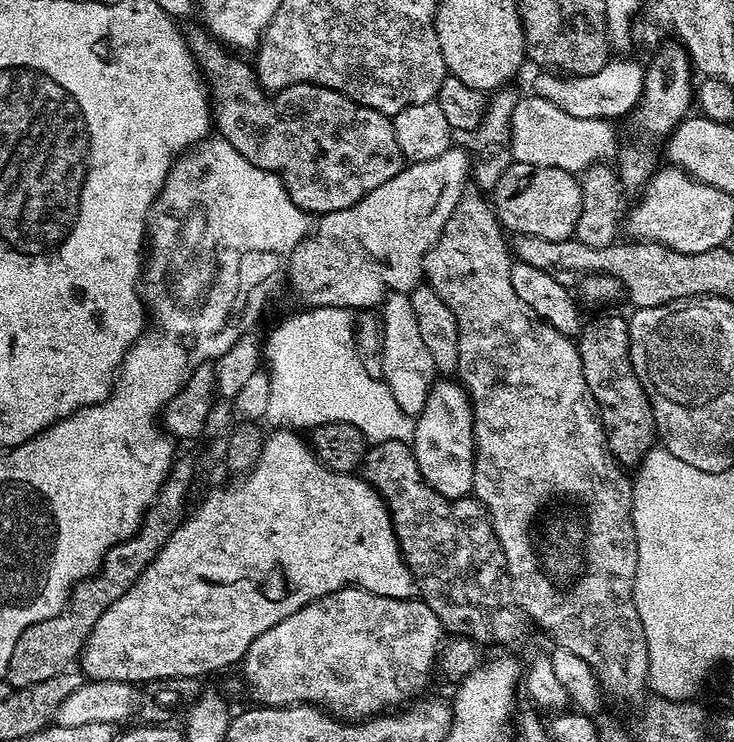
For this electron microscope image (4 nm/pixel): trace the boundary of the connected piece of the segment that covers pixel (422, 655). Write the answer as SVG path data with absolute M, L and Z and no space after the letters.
M349 586L340 588L337 592L331 592L306 606L302 606L302 610L290 614L290 618L282 618L282 622L278 622L278 626L270 626L270 630L266 630L266 634L258 634L258 638L254 638L254 642L250 642L250 646L246 650L242 669L244 668L244 680L248 683L248 688L252 691L253 698L256 699L253 701L257 705L266 708L285 708L295 704L315 704L317 708L322 708L325 712L330 712L341 720L363 722L371 716L378 716L387 713L389 710L399 709L401 706L423 697L427 693L424 691L427 690L428 683L432 680L432 671L437 671L445 640L446 629L441 624L438 614L434 614L434 610L430 610L430 606L425 604L423 600L419 598L410 600L386 598L359 586Z

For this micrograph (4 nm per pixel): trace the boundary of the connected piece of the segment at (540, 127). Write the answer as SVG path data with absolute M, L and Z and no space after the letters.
M524 96L515 107L512 117L512 156L519 164L580 174L589 166L609 161L617 155L618 145L612 127L606 120L574 118L548 99Z

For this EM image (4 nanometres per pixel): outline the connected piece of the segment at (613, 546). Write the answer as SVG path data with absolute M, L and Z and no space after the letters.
M465 194L457 204L452 217L446 222L441 236L425 256L423 279L454 310L458 322L458 380L463 384L472 400L474 414L474 442L476 458L474 460L474 478L472 492L475 499L488 511L488 521L492 523L494 534L502 546L504 564L508 568L508 577L512 579L512 591L531 623L552 635L552 644L578 654L582 662L592 667L592 673L600 683L601 689L620 700L636 700L646 692L648 682L648 651L646 650L646 630L642 618L638 618L638 606L634 602L634 578L638 566L638 546L632 521L632 485L633 481L625 469L616 461L608 448L608 439L600 421L600 411L590 386L582 374L582 358L575 339L561 334L550 325L535 319L527 311L524 303L514 294L510 282L510 270L514 263L510 255L510 244L506 239L505 229L496 218L493 205L483 200L483 195Z

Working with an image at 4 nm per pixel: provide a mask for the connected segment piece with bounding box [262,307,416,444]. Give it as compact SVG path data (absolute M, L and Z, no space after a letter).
M305 307L303 310L299 310L293 316L288 317L282 321L276 329L268 336L268 341L265 339L262 344L262 356L266 361L266 371L268 377L272 379L270 382L270 402L266 406L266 420L267 423L272 423L272 426L291 426L296 430L311 430L319 426L319 424L329 424L330 422L346 422L347 424L354 425L358 431L360 431L364 438L369 443L380 443L382 441L400 441L403 444L409 444L413 440L415 430L415 419L405 414L401 407L398 406L398 402L394 399L394 394L390 390L384 387L383 380L375 380L370 378L366 374L365 367L362 366L362 362L359 361L359 355L356 353L356 345L353 337L348 336L344 332L340 332L340 328L332 320L327 320L325 313L318 308Z

